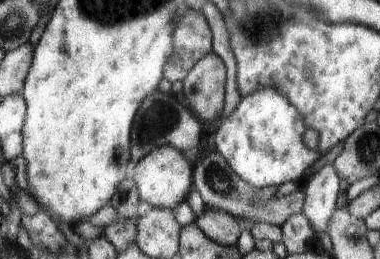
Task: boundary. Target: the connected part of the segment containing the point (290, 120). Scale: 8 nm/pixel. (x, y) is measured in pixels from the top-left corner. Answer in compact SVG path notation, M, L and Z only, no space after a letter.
M262 89L260 93L250 93L249 96L241 97L235 110L215 126L212 134L212 147L222 157L227 158L230 166L248 185L253 186L254 190L264 189L264 187L278 187L282 183L300 179L308 167L318 159L318 155L302 143L302 135L306 131L305 119L298 115L297 107L294 109L290 105L288 97L282 97L274 89Z

